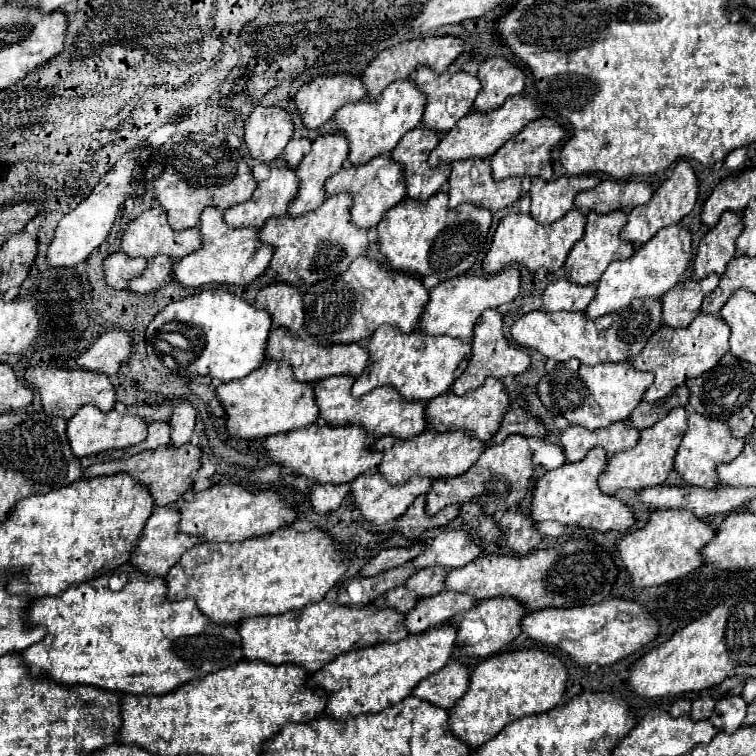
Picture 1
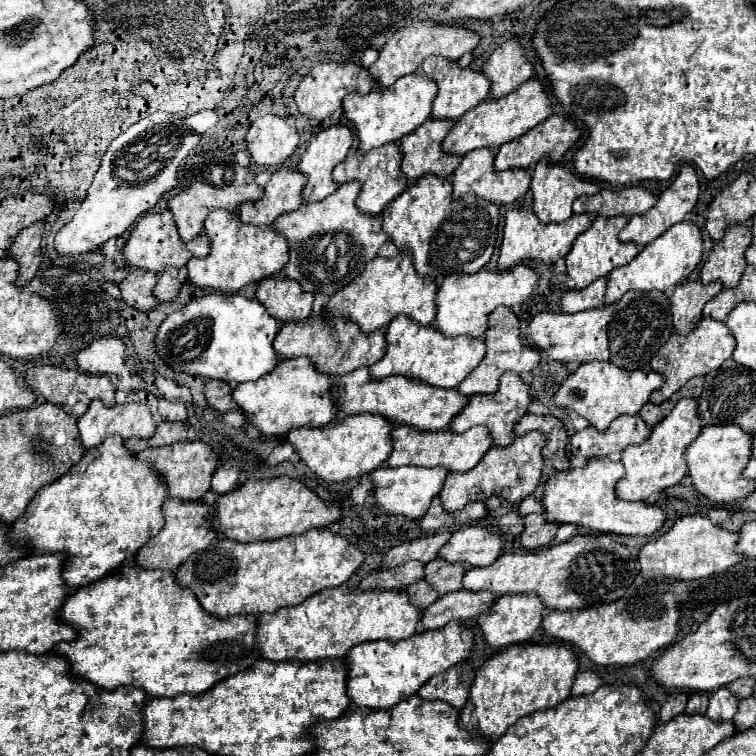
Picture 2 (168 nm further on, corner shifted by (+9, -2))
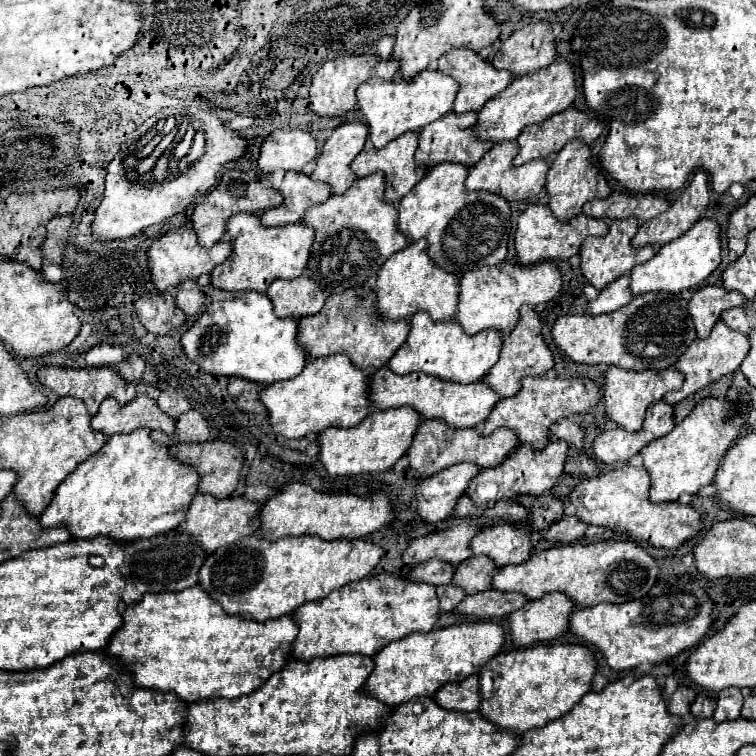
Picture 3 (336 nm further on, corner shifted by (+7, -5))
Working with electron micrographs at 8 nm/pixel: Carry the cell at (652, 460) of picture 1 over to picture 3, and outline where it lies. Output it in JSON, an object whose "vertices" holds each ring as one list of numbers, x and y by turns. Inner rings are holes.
{"vertices":[[706,398,704,404,698,404,688,418,674,426,670,434,652,440,640,452,644,456,644,466,652,480,652,502,678,500,682,494,696,494,702,486,712,484,724,454,744,432,746,416,732,402]]}

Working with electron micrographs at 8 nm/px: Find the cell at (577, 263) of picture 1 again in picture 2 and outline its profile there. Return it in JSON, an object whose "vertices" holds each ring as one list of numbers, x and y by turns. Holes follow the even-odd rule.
{"vertices":[[626,215,596,217,592,221,590,229,586,229,582,235,578,235,578,239,574,241,574,247,566,255,566,273,574,279,576,289,588,287,594,279,606,277,612,269,616,269,618,265,622,267,624,263,628,263,636,257,636,253,638,253,636,245,626,245,626,243,618,241,618,233,626,227,626,223,628,223]]}

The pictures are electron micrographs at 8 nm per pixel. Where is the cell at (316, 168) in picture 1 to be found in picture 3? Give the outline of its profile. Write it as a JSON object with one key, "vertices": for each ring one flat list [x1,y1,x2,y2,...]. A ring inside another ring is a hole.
{"vertices":[[346,122,338,126,316,158,316,166,310,178,330,184,334,194,346,192,358,178,350,170,350,164,362,152,368,134,370,130,364,122]]}

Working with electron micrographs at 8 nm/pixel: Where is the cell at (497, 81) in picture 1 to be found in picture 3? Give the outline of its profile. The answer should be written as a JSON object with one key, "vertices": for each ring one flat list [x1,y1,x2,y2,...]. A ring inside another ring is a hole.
{"vertices":[[550,22,526,24,504,40,492,64,496,70,510,70,514,76,522,76,552,64,556,58,554,44,556,36]]}

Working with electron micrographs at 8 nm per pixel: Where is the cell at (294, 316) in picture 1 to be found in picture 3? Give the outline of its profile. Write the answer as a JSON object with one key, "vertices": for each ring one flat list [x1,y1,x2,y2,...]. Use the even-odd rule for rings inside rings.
{"vertices":[[300,276,296,280,276,280,266,294,280,318,304,318,318,314,326,300,320,286,308,276]]}

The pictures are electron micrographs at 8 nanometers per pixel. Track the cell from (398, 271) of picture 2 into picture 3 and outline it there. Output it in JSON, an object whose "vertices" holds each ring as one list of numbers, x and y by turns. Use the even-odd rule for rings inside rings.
{"vertices":[[416,240,388,258,378,272,378,284,374,290,378,296,378,314,384,320,402,320,420,310,428,312,434,320,450,320,458,308,460,282,454,274,434,264,434,260,428,256,426,240]]}

